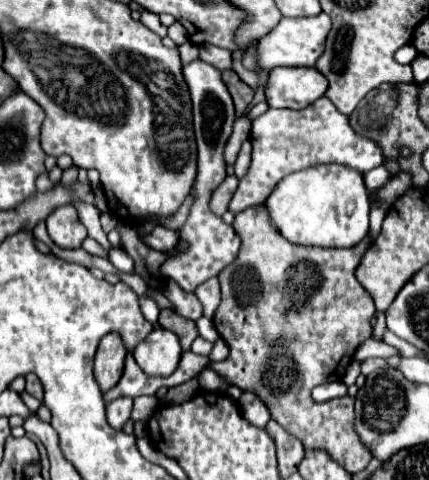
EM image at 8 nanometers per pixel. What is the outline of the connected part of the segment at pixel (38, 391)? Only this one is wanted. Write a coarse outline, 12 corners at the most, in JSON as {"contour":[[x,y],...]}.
{"contour":[[27,374],[25,390],[43,400],[43,384],[35,374]]}

